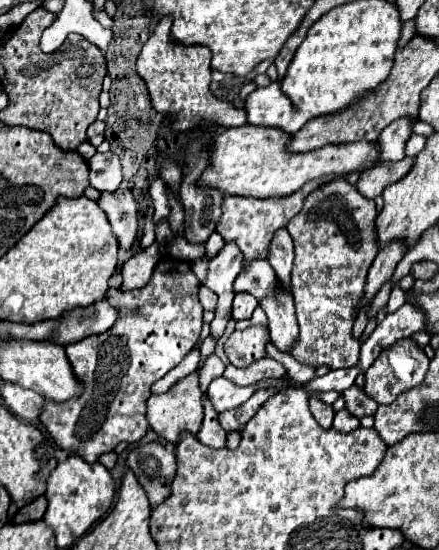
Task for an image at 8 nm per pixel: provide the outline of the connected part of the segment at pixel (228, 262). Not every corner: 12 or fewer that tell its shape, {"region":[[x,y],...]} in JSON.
{"region":[[234,243],[208,263],[202,285],[218,295],[214,341],[232,317],[232,285],[242,255]]}

